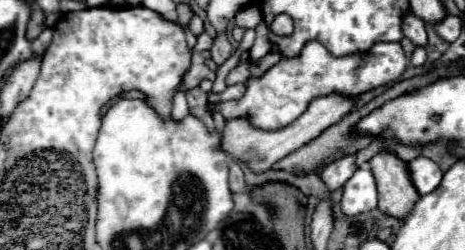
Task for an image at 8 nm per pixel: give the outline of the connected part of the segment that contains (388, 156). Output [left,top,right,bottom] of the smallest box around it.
[369,151,419,217]

